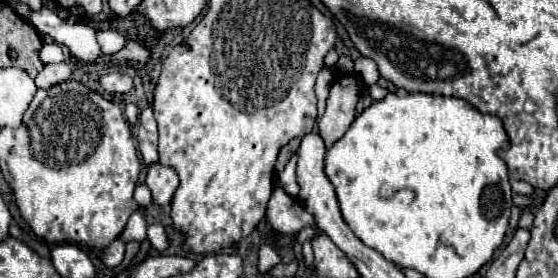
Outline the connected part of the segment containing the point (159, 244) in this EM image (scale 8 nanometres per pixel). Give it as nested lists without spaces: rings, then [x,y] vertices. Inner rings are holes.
[[[151,225],[151,229],[149,229],[149,241],[151,241],[151,245],[153,245],[157,251],[163,251],[163,249],[167,247],[165,227],[161,227],[161,225]]]

